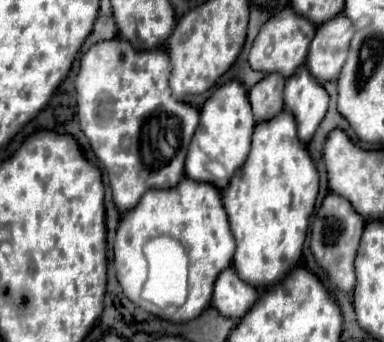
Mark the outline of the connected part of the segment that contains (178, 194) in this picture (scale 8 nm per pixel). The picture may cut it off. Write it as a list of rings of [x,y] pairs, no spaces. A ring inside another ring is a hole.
[[[182,178],[176,188],[170,188],[170,190],[154,190],[152,188],[152,190],[148,190],[140,198],[140,204],[122,216],[120,226],[116,230],[116,240],[114,240],[114,266],[116,266],[118,282],[120,282],[124,294],[128,296],[130,302],[134,302],[136,306],[144,308],[146,312],[150,312],[162,320],[178,324],[178,322],[194,320],[196,316],[200,316],[200,312],[204,312],[204,308],[208,308],[208,304],[212,300],[212,288],[214,288],[216,276],[232,264],[234,248],[236,246],[234,246],[232,234],[228,228],[228,216],[224,212],[218,188],[212,184]],[[156,236],[174,236],[188,250],[188,256],[190,256],[190,278],[188,278],[190,294],[188,294],[188,300],[182,308],[160,310],[154,304],[144,302],[140,298],[142,286],[146,282],[142,246],[146,240],[156,238]]]

